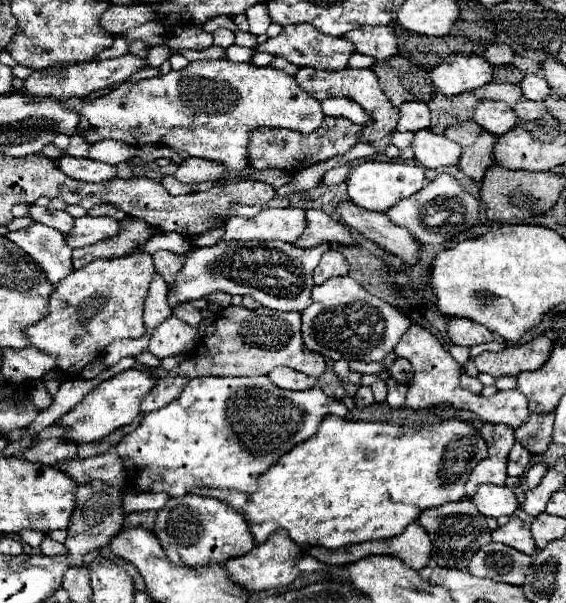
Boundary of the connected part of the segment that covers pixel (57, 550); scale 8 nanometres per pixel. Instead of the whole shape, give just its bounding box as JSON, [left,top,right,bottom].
[40,536,64,556]

